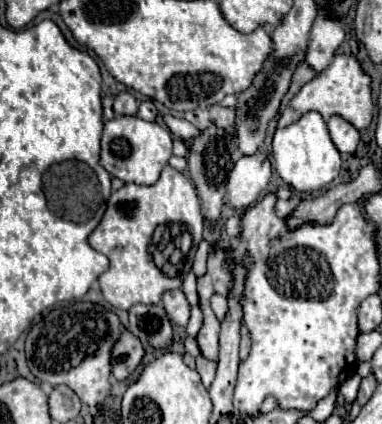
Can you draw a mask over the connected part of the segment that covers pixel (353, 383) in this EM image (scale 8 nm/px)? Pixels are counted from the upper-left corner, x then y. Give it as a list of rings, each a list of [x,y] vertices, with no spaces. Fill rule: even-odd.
[[[355,373],[355,375],[351,375],[347,381],[343,381],[343,383],[339,385],[339,393],[343,395],[345,403],[353,403],[353,401],[355,401],[355,397],[357,397],[357,389],[359,389],[359,383],[361,383],[361,375]]]

